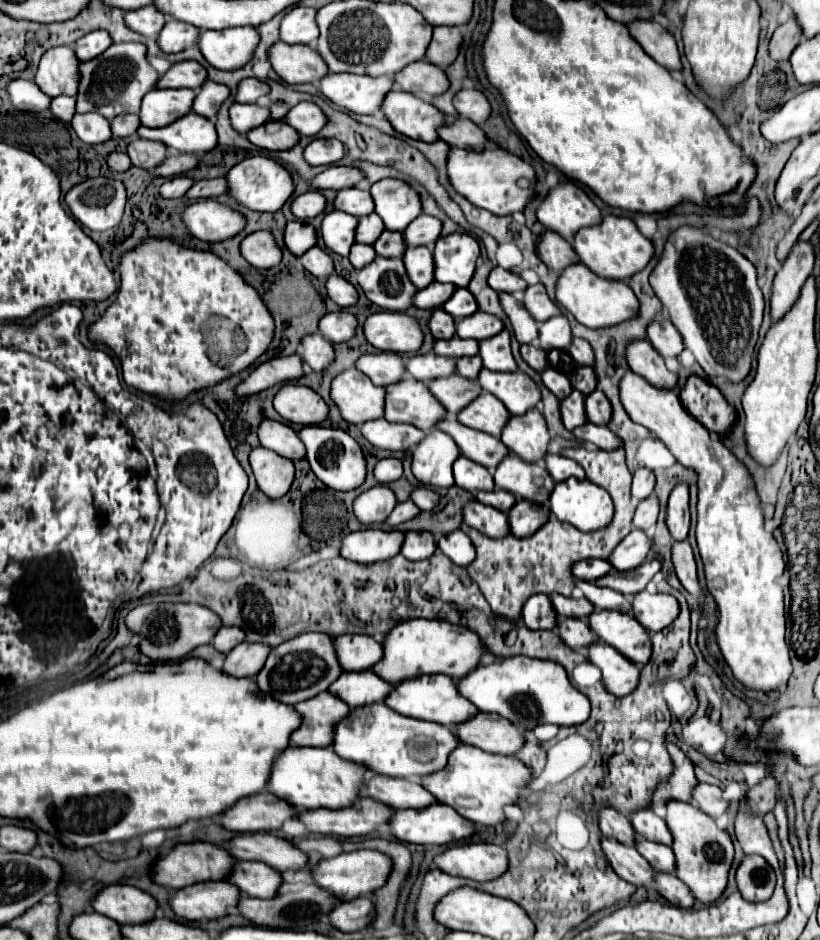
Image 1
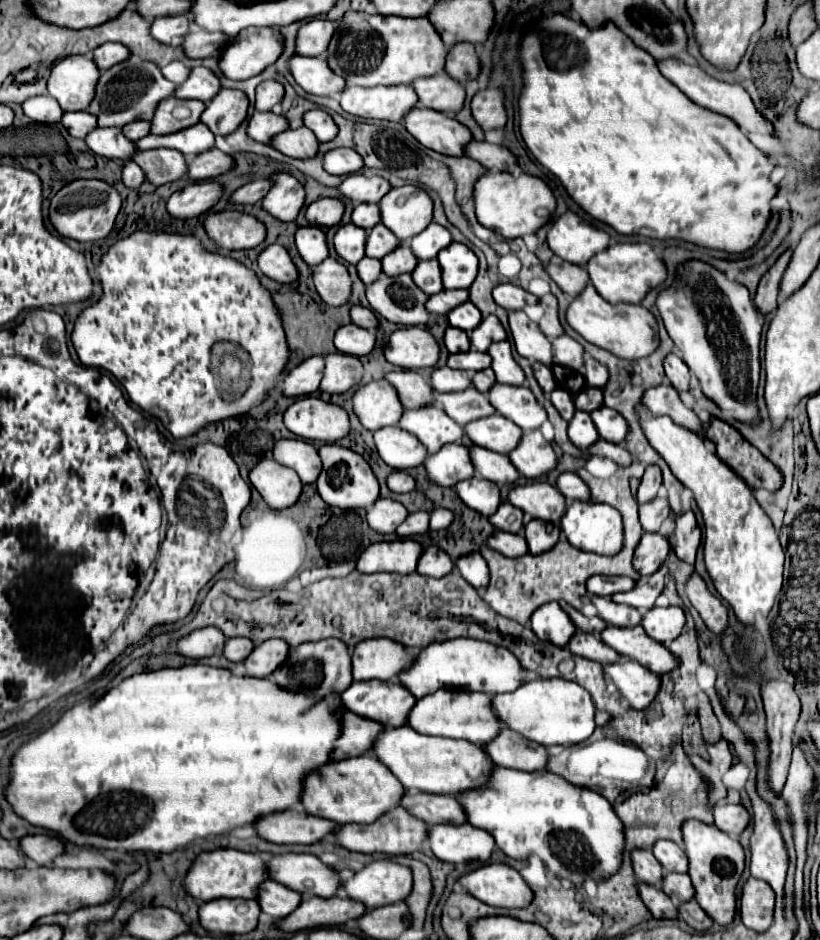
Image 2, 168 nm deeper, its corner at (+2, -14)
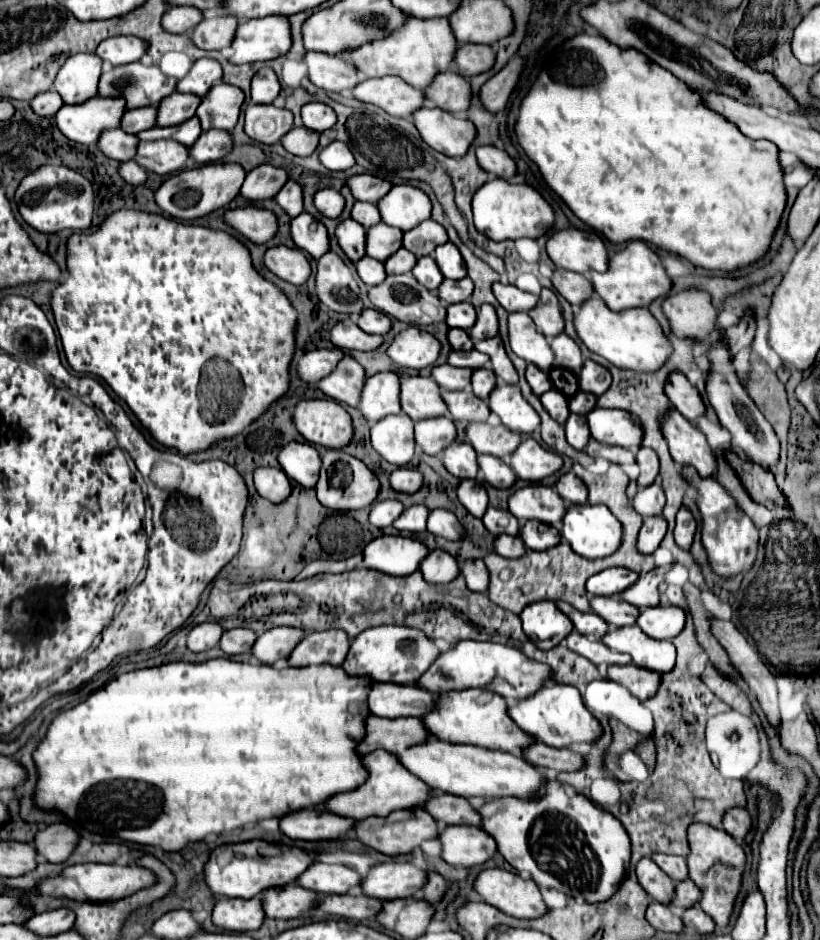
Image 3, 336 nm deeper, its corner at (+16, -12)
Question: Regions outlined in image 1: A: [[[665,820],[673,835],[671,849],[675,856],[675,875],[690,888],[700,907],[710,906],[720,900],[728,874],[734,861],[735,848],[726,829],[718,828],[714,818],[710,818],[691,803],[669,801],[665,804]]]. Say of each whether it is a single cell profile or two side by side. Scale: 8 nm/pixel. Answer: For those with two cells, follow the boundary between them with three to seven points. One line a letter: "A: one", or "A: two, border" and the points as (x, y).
A: one

